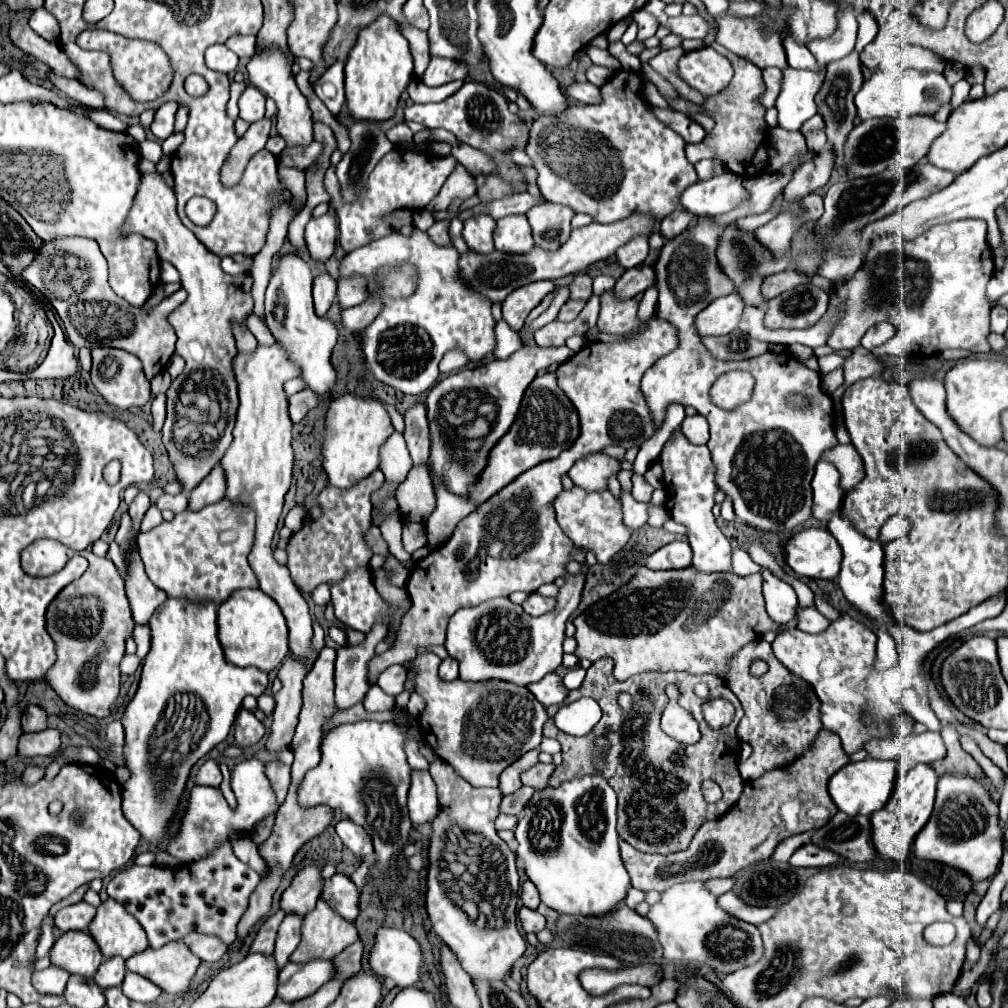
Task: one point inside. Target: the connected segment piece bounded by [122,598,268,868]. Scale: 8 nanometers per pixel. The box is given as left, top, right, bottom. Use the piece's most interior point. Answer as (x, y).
(188, 696)

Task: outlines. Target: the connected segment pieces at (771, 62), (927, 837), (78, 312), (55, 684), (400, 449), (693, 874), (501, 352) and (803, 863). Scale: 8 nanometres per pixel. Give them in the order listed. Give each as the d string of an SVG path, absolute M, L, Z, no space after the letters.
M720 18L720 30L716 42L756 64L760 70L774 66L784 70L786 54L782 48L780 32L766 28L754 20L738 20L738 18Z
M946 772L938 782L934 812L916 836L914 854L922 860L938 860L962 868L976 882L986 880L996 874L1002 860L1002 830L998 820L998 802L984 780L972 774Z
M62 238L52 244L44 244L34 262L22 272L22 278L30 286L38 288L56 308L58 316L64 322L66 338L72 346L110 346L126 350L142 360L148 380L152 380L168 366L176 344L176 334L168 324L168 314L186 300L186 292L182 288L164 298L150 312L144 312L144 308L132 308L112 292L108 284L106 258L100 250L96 250L94 242L88 242L84 238Z
M90 550L80 552L88 560L88 570L68 584L46 614L48 632L56 642L58 660L48 670L46 682L74 710L106 718L120 692L120 658L124 642L134 628L134 620L124 594L124 580L108 558L98 558Z
M394 432L388 438L388 442L382 446L380 458L382 458L380 470L384 472L386 482L400 484L406 480L406 474L412 468L412 460L410 460L410 454L408 454L408 448L406 448L402 434Z
M820 730L816 742L798 758L798 762L792 762L786 768L766 772L764 776L746 782L744 792L736 802L736 806L730 808L718 820L704 822L684 852L674 852L668 856L644 854L622 840L620 854L632 878L632 886L644 892L650 890L666 892L672 884L690 882L690 880L726 878L726 876L734 876L738 870L758 860L768 860L774 854L774 848L784 838L796 834L786 826L782 818L780 808L786 802L812 798L812 804L826 806L830 812L834 812L834 808L828 802L828 794L822 794L820 790L828 790L828 780L834 776L834 772L850 762L848 754L842 750L844 748L836 734L828 730Z
M504 320L496 322L496 334L500 334L496 336L496 352L494 352L498 358L508 358L522 346L520 334L514 332Z
M804 844L792 854L790 864L796 868L826 868L838 864L840 860L842 856L836 856L836 852L828 852L816 844Z

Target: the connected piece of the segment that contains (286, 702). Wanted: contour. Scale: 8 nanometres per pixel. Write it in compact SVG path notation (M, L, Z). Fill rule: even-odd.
M288 656L280 666L278 678L282 680L282 690L274 694L274 700L276 700L274 724L266 744L270 752L289 749L294 728L298 724L300 704L302 704L302 682L308 672L310 672L310 666L308 662L304 662L304 658L298 660L294 656Z

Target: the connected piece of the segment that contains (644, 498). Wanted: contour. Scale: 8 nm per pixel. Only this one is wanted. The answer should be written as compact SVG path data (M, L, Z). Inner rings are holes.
M634 474L634 476L632 476L632 484L634 484L632 496L634 496L638 502L650 502L654 488L644 480L644 476L636 476L636 474Z

